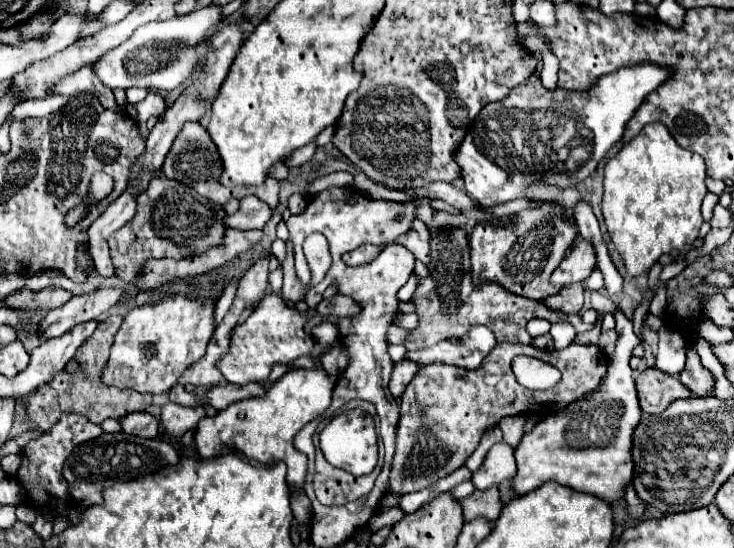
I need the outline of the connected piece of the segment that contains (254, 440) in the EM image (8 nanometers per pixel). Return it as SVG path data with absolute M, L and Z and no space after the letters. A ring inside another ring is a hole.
M298 369L282 375L274 387L268 389L264 397L252 401L240 401L230 405L224 411L218 411L214 417L204 417L194 435L196 455L202 459L218 457L222 447L238 449L248 459L258 463L278 463L284 461L288 465L288 485L290 489L302 489L306 479L308 459L304 453L294 449L296 433L318 415L326 411L330 405L334 381L322 369Z

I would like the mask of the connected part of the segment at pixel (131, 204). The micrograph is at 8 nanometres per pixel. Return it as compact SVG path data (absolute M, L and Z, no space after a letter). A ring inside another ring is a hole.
M126 187L126 191L112 205L108 205L108 209L88 229L90 253L96 265L96 273L102 279L108 279L114 275L106 239L110 237L112 231L120 229L124 223L128 223L136 215L136 197L138 195L134 195L134 189Z

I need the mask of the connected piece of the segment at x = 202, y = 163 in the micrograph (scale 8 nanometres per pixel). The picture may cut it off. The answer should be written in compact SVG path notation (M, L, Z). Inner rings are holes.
M188 123L180 131L180 135L176 137L176 141L174 141L174 145L172 145L172 149L170 149L164 165L162 165L162 171L164 171L166 177L176 179L176 181L180 181L180 183L196 189L198 193L202 193L204 197L208 197L208 199L212 199L212 201L216 201L220 205L224 205L230 197L242 199L246 195L256 195L262 201L266 201L268 205L278 205L280 183L274 177L268 175L268 181L264 181L264 185L260 185L260 187L236 187L236 189L228 189L228 187L224 187L224 185L218 183L218 167L220 167L220 157L216 157L216 147L212 145L206 129L200 123Z

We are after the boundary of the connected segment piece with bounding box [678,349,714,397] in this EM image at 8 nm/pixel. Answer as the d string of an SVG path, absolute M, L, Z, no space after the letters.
M688 349L686 353L686 369L680 373L680 381L696 395L696 397L704 397L712 393L714 381L712 381L712 373L700 363L700 357L694 349Z

